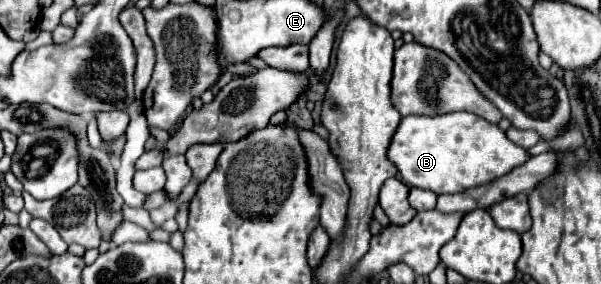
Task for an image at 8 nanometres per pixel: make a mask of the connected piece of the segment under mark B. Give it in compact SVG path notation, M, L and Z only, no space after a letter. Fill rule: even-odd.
M472 112L404 116L390 140L386 156L400 170L404 184L432 190L434 194L454 194L486 184L530 158L528 152L512 144L496 124Z

